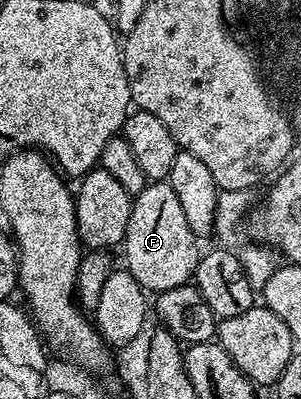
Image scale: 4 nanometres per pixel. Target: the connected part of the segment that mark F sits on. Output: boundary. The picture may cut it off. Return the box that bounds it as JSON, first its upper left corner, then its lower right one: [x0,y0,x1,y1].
[124,180,199,295]

